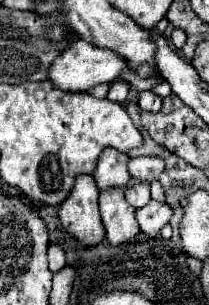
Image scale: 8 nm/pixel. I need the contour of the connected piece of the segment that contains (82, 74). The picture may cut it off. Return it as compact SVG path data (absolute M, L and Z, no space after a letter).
M76 39L72 45L68 45L60 57L56 57L52 61L52 67L48 69L48 81L62 91L70 91L70 93L80 93L86 91L98 83L110 83L114 81L122 69L126 69L126 61L120 59L114 51L110 49L102 49L96 47L92 43L86 43L84 39Z

